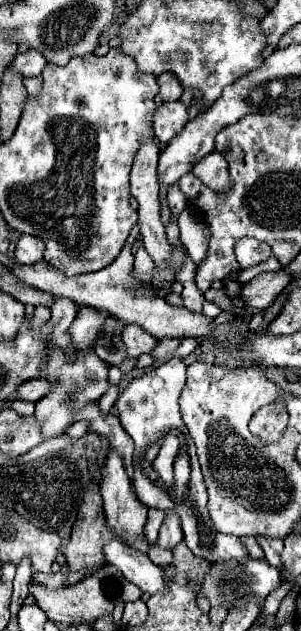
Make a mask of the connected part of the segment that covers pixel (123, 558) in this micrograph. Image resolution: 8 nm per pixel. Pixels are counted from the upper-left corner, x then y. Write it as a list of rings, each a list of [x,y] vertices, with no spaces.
[[[113,538],[103,544],[105,562],[123,572],[123,576],[147,594],[157,594],[165,586],[163,570],[155,566],[147,554],[133,550],[123,540]]]

